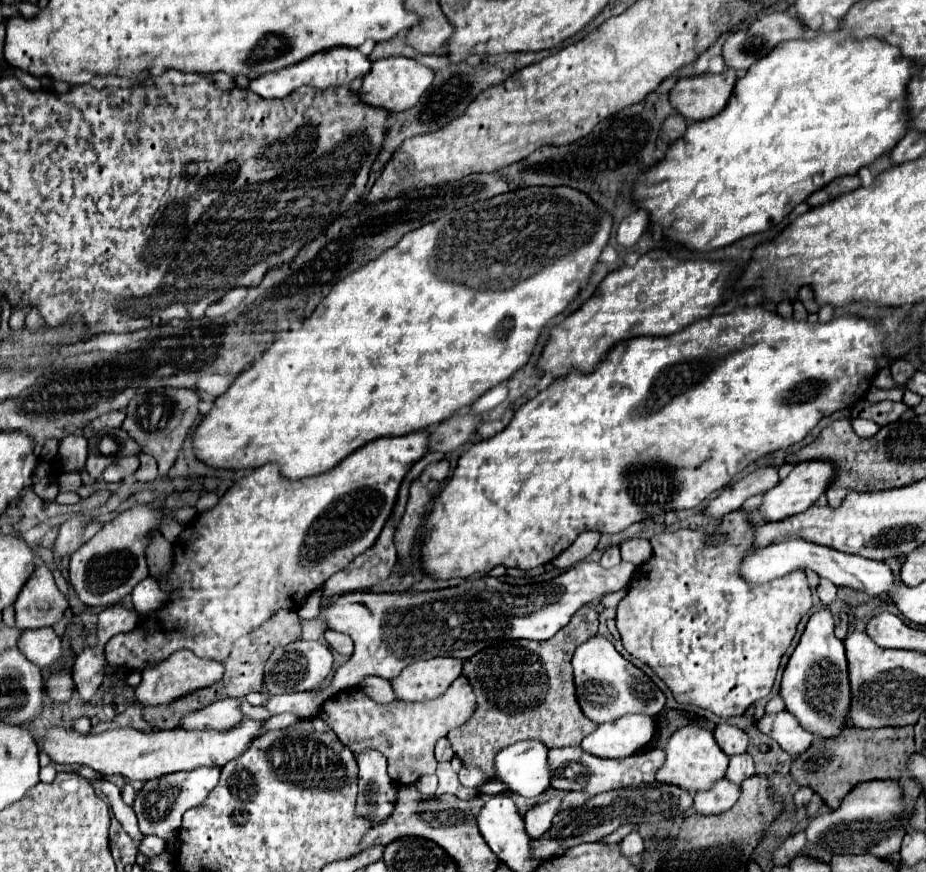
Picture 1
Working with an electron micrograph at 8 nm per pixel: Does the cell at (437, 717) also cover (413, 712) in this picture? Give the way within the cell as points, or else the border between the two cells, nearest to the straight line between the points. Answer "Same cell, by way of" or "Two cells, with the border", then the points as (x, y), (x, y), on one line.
Same cell, by way of (425, 715)

